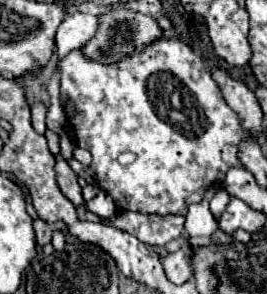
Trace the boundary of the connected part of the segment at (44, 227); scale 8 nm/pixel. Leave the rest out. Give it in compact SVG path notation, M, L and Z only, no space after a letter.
M40 218L33 220L33 228L35 231L37 244L43 246L52 239L53 232L56 230L66 229L62 221L57 221L53 224L48 224Z

